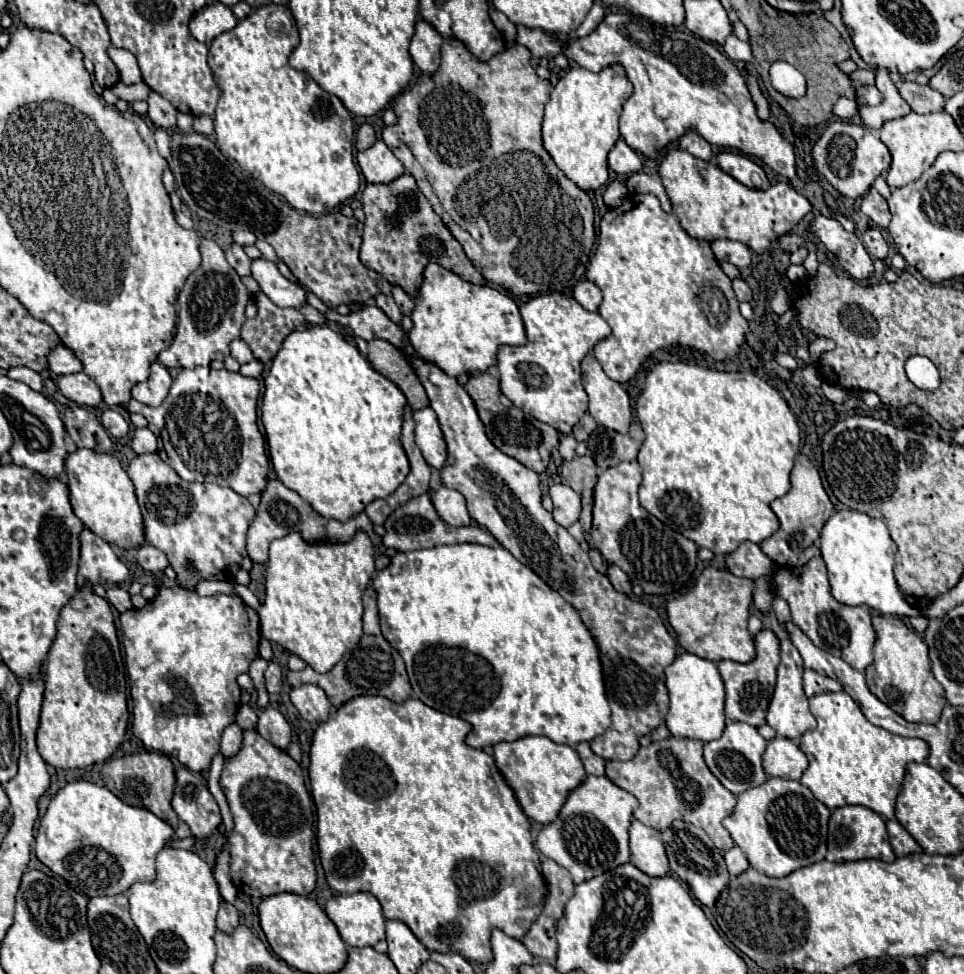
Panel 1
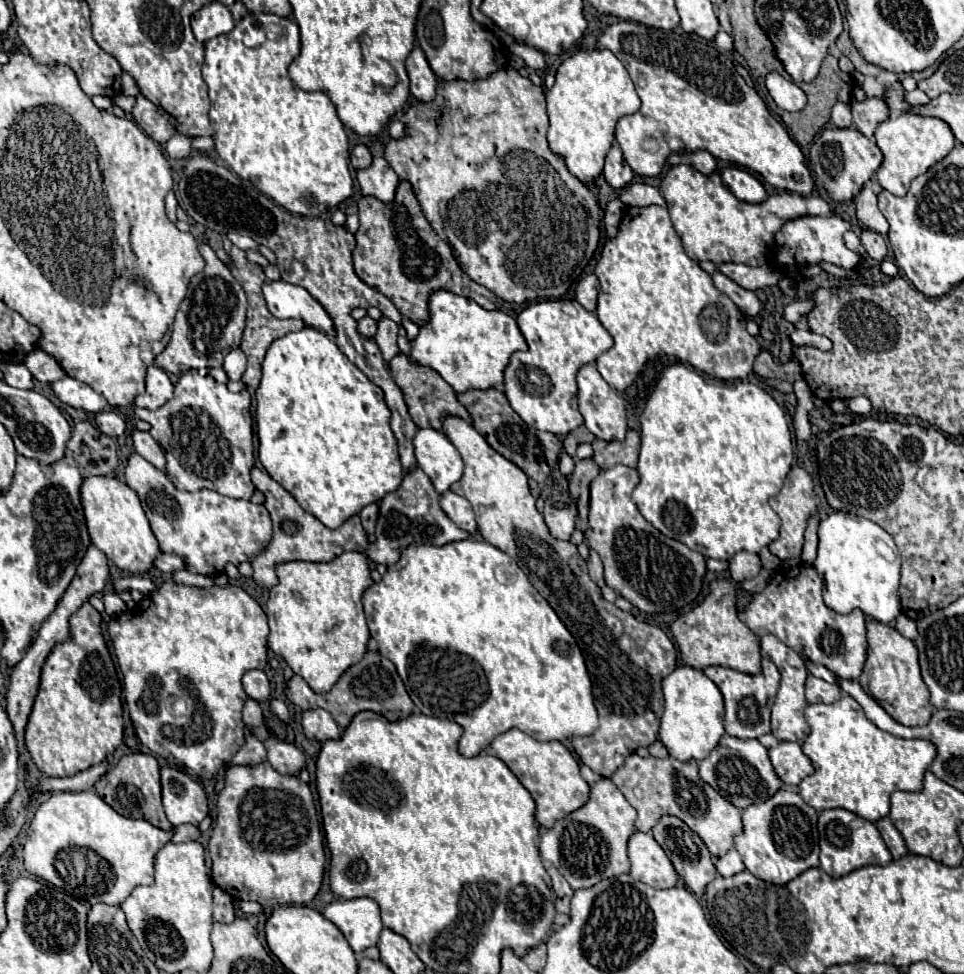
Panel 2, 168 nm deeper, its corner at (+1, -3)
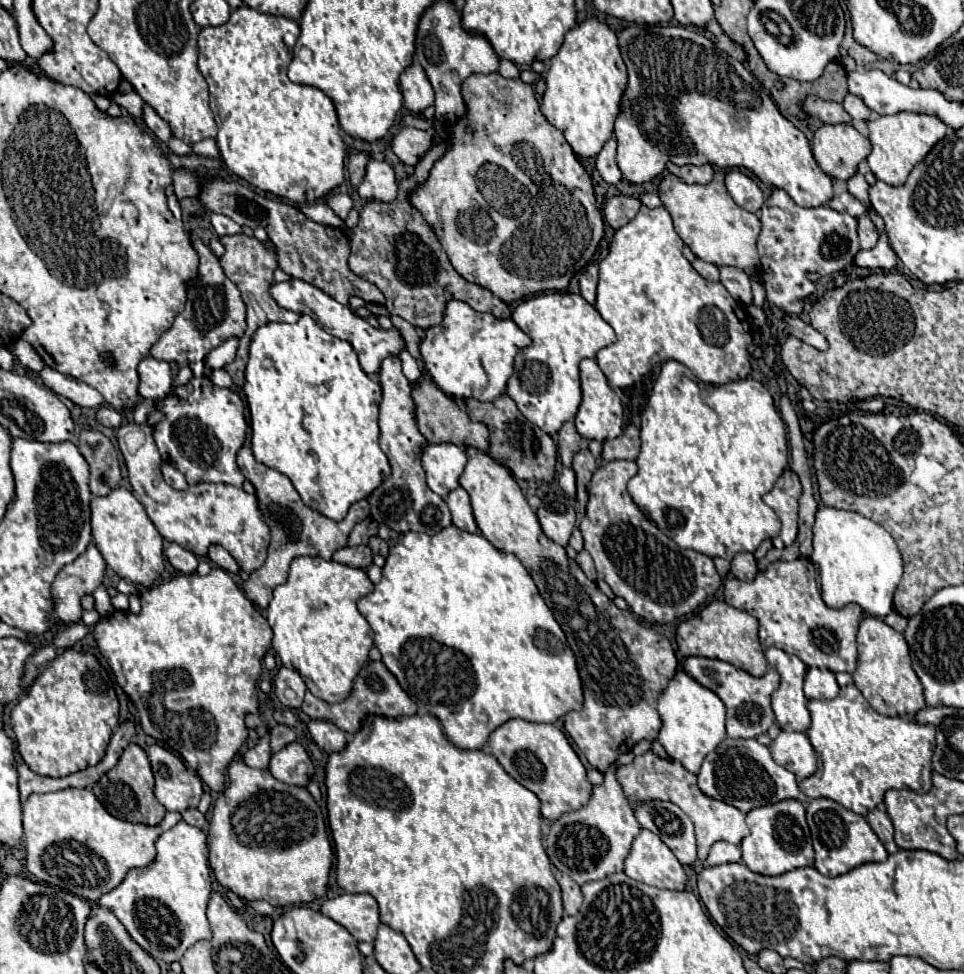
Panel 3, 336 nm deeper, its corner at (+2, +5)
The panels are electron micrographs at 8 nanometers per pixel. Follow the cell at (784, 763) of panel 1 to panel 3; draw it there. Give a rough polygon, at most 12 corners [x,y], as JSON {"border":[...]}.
{"border":[[781,730],[773,760],[805,780],[817,770],[803,732]]}

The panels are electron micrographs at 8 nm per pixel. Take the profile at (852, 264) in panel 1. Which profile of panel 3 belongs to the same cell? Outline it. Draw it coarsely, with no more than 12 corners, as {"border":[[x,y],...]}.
{"border":[[775,188],[757,240],[767,302],[801,314],[809,272],[847,268],[857,218]]}

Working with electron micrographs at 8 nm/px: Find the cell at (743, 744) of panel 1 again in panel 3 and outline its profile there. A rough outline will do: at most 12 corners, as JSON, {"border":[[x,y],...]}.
{"border":[[727,738],[699,788],[745,814],[801,800],[797,778],[757,740]]}

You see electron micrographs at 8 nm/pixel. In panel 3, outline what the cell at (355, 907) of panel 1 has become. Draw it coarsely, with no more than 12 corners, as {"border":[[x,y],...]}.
{"border":[[369,894],[325,900],[321,914],[373,942],[379,908]]}

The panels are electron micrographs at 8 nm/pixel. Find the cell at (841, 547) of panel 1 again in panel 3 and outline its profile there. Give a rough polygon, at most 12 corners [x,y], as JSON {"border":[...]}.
{"border":[[829,506],[813,552],[829,608],[885,618],[903,560],[873,520]]}

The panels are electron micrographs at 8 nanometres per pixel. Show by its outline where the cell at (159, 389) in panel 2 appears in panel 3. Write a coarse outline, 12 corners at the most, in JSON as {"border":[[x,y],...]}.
{"border":[[145,356],[139,362],[139,394],[171,394],[169,362]]}

